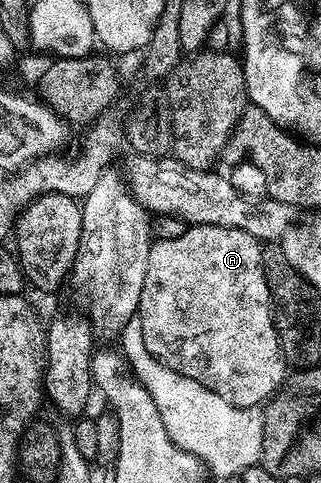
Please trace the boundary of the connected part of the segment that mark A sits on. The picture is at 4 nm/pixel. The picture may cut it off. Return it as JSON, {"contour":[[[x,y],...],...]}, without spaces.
{"contour":[[[187,225],[186,231],[176,240],[151,241],[148,252],[148,272],[144,272],[144,288],[140,291],[140,304],[137,315],[140,320],[140,328],[144,328],[144,344],[152,356],[156,356],[168,368],[204,384],[216,396],[224,396],[228,404],[237,406],[262,406],[267,400],[279,393],[282,381],[285,380],[288,363],[282,357],[282,345],[278,340],[278,333],[274,328],[274,308],[270,305],[270,293],[262,267],[262,246],[257,238],[248,236],[248,232],[240,232],[236,228],[224,228],[223,226],[195,226]]]}

